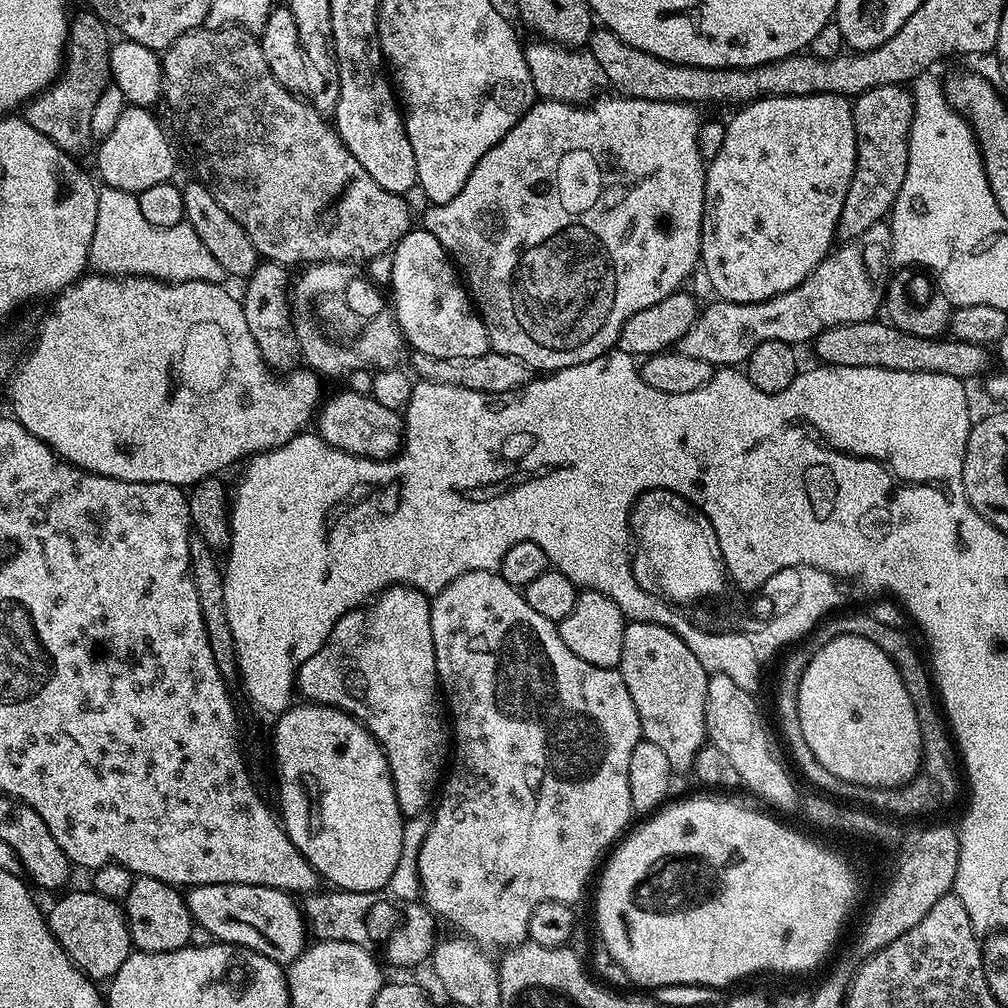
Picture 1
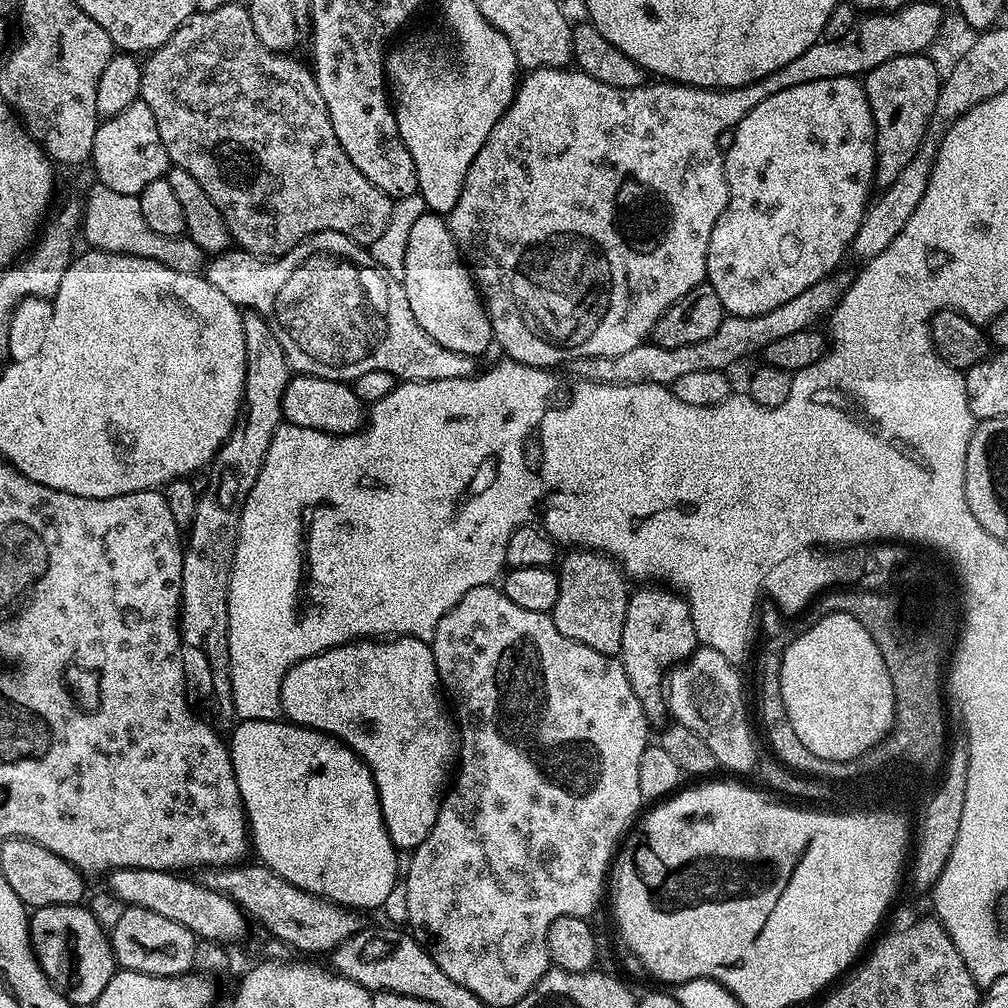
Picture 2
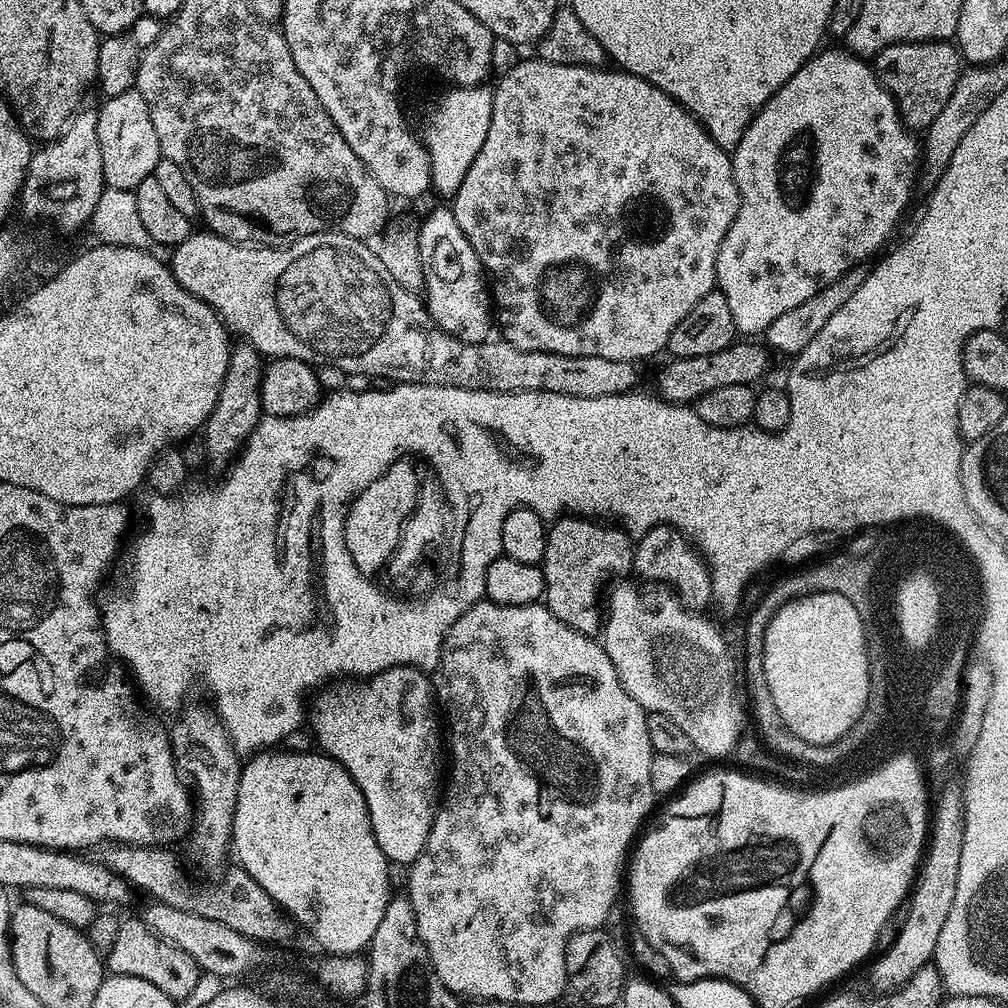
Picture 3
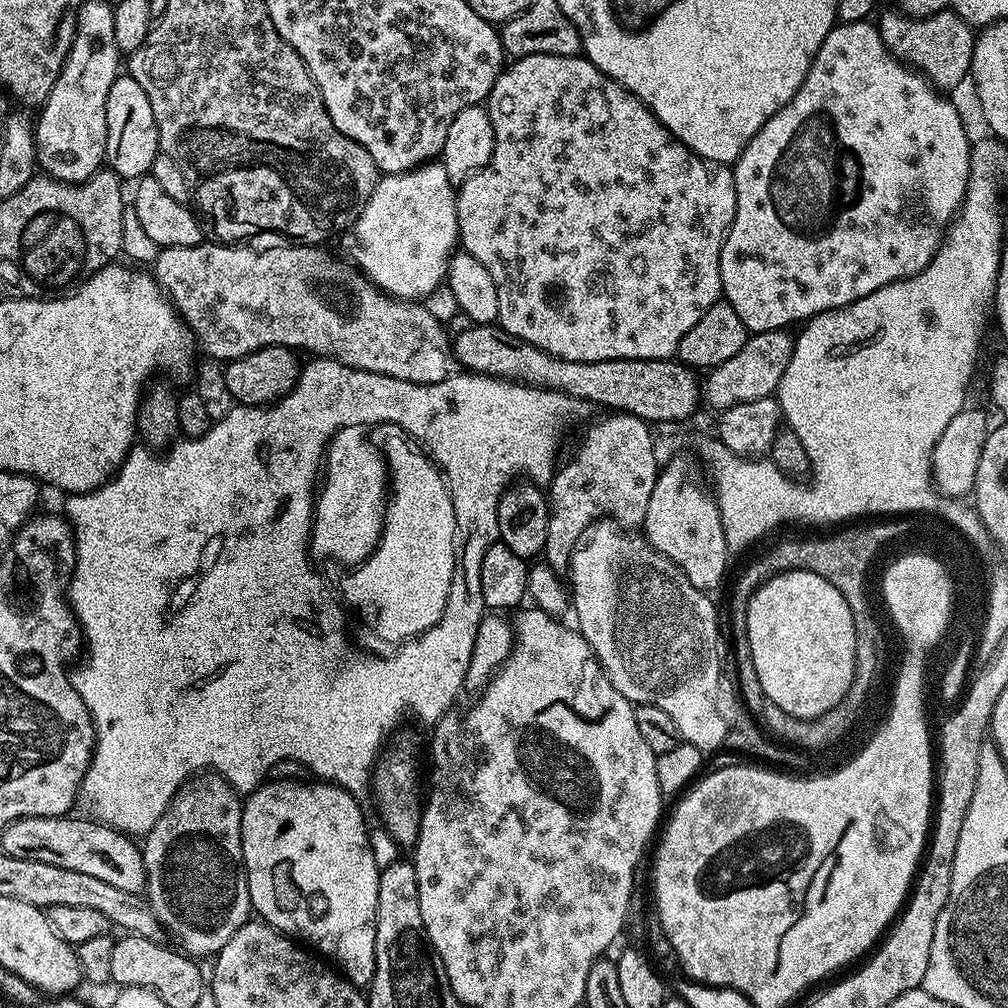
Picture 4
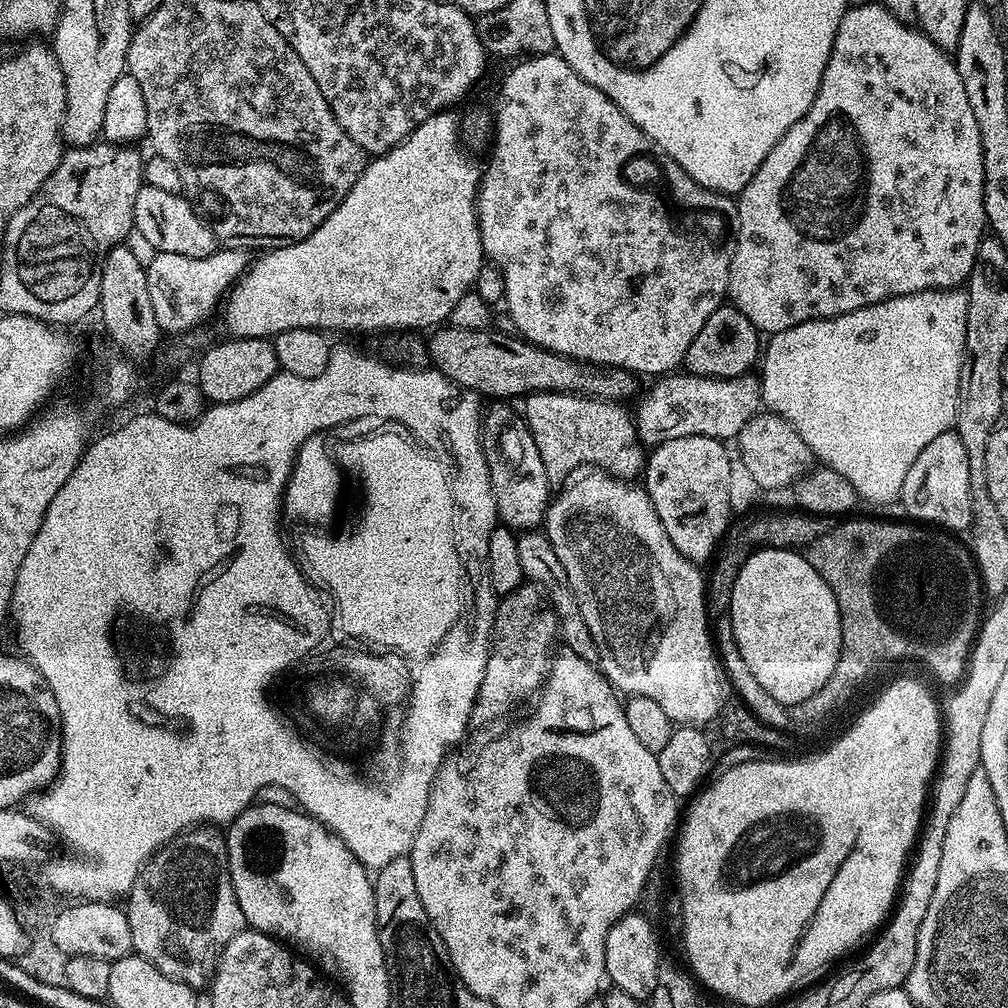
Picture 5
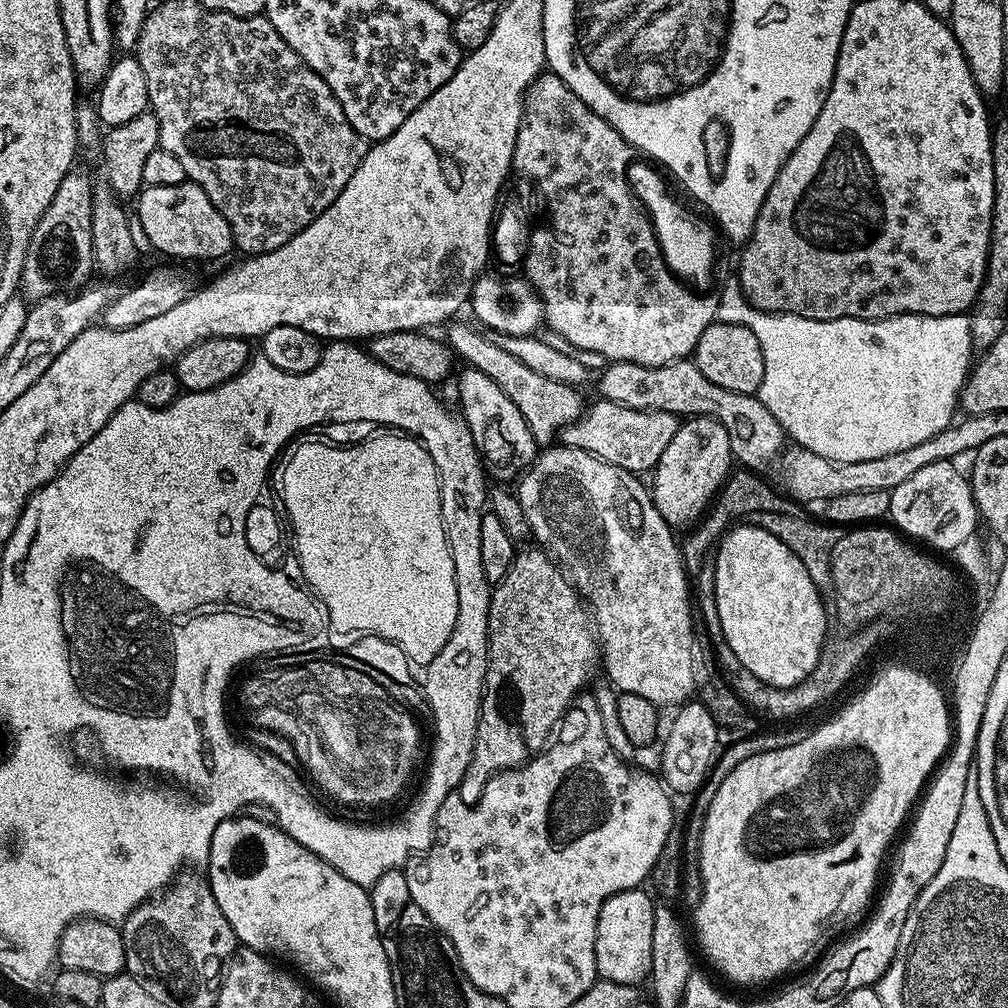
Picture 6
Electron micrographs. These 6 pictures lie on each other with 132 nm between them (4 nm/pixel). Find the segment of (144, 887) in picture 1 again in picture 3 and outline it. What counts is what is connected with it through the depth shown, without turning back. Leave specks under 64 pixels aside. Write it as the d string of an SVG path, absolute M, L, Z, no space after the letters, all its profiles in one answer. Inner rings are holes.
M121 919L118 939L114 942L114 950L107 953L106 968L114 976L133 976L142 978L158 990L165 992L171 1000L179 1001L188 995L193 995L194 986L199 982L201 975L200 967L178 946L166 942L160 936L155 936L144 925L143 919Z

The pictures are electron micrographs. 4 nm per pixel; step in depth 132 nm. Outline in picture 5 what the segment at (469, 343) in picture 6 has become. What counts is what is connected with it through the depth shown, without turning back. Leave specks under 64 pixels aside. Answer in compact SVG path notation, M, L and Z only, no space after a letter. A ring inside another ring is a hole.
M529 392L523 397L522 404L524 421L528 423L534 446L538 446L538 454L542 454L546 474L553 485L563 485L569 479L568 472L582 467L583 464L592 464L588 466L629 482L635 481L643 473L646 448L636 432L633 413L629 409L627 412L623 403L597 400L595 396L576 396L573 392Z

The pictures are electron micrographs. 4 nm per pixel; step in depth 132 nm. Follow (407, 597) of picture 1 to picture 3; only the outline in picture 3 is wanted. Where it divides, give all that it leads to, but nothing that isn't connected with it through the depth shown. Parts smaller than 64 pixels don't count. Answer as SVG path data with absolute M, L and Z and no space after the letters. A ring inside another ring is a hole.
M410 666L391 668L359 682L340 682L335 686L321 687L310 700L310 724L312 720L312 732L320 743L317 744L319 751L335 758L347 770L350 778L354 778L358 790L362 790L374 838L378 838L378 846L382 846L382 854L392 866L411 866L420 857L430 838L438 797L442 792L442 720L436 717L436 708L432 705L432 684L428 676L427 671Z

